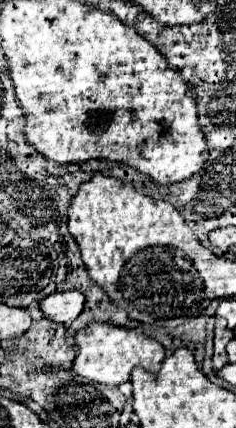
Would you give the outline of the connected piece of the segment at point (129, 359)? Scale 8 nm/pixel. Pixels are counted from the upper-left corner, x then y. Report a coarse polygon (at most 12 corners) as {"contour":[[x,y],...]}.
{"contour":[[90,321],[76,333],[74,371],[120,385],[134,367],[160,371],[156,339]]}

